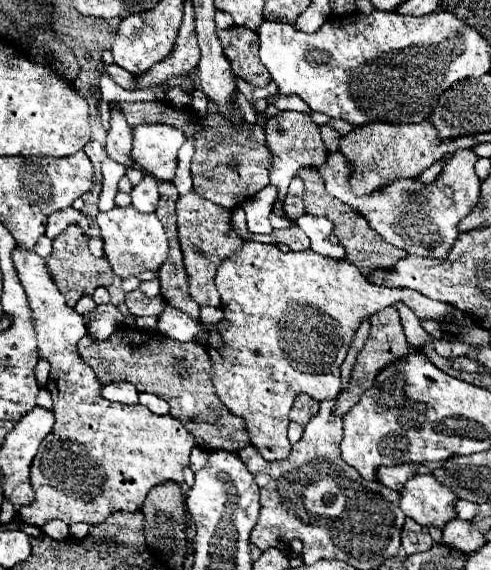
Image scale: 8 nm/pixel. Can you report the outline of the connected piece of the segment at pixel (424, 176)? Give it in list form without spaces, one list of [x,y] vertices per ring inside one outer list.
[[[439,159],[439,161],[435,161],[429,169],[425,169],[419,177],[421,177],[421,181],[423,183],[431,183],[439,173],[441,173],[441,169],[443,169],[443,165],[445,165],[445,159]]]

